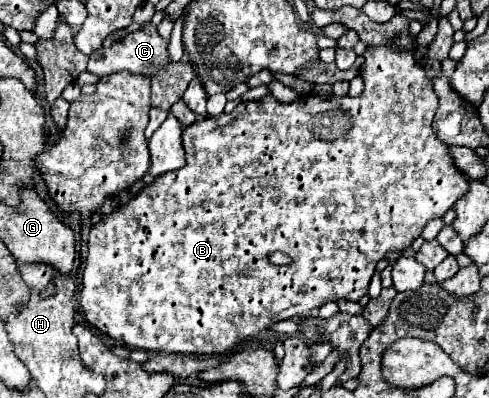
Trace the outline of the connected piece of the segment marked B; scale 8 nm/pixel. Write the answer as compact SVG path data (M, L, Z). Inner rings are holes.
M390 40L388 44L380 44L380 46L370 46L366 48L364 52L364 58L366 62L362 64L362 72L360 76L364 78L364 92L358 96L358 98L350 98L350 96L344 96L344 98L336 98L336 96L330 96L326 100L318 98L318 96L312 96L312 94L306 94L306 96L298 96L298 100L294 100L292 104L284 104L284 102L278 102L272 94L264 96L262 100L252 100L252 102L242 102L234 112L226 114L218 114L218 116L206 116L204 120L196 120L192 126L184 128L182 132L182 142L184 142L184 152L186 152L186 164L180 168L180 170L174 170L174 172L168 172L168 174L162 174L160 178L154 178L154 182L150 182L148 186L144 186L138 194L134 194L124 206L118 206L112 214L106 214L100 222L92 224L92 230L90 230L90 236L88 236L88 258L86 258L86 268L84 268L84 288L80 292L80 306L86 314L86 320L100 328L104 334L132 346L132 348L140 348L140 350L154 350L154 352L166 352L166 354L188 354L188 356L212 356L212 354L226 354L228 350L232 350L238 342L250 338L250 336L256 336L260 330L266 330L270 328L274 322L282 320L288 320L290 318L296 318L296 316L308 316L314 308L320 308L324 302L328 300L338 300L338 298L346 298L346 300L354 300L358 302L366 292L368 292L368 284L370 284L370 278L376 270L376 264L378 260L382 260L388 252L392 250L404 250L412 244L414 238L420 236L424 224L430 220L430 218L436 218L436 216L442 216L444 212L448 212L458 198L462 198L466 192L468 192L468 186L470 186L470 180L464 172L460 172L458 166L454 166L454 158L450 154L450 146L440 142L440 138L436 138L436 132L432 130L432 118L438 110L438 98L436 98L436 92L432 90L432 80L426 78L426 70L422 64L418 64L416 56L414 56L414 50L408 50L408 48L398 48L398 44L394 40ZM274 250L280 250L284 254L288 254L292 258L292 264L288 266L274 266L268 262L268 254L274 252Z

